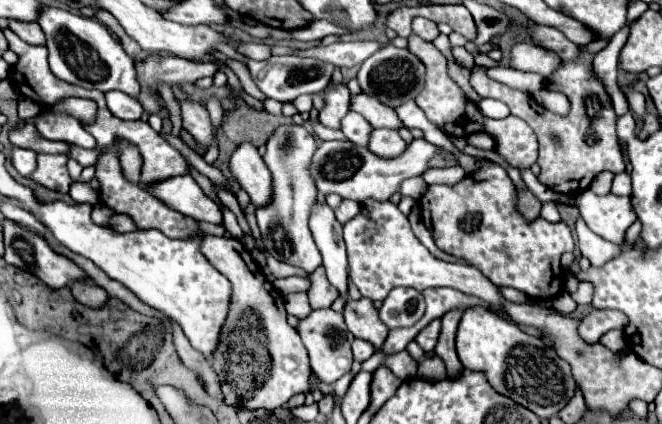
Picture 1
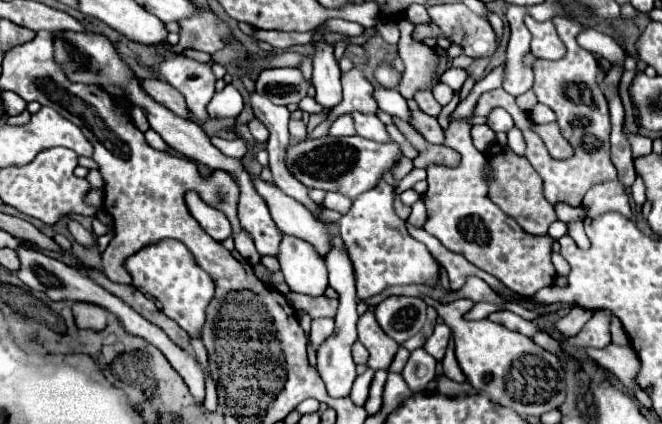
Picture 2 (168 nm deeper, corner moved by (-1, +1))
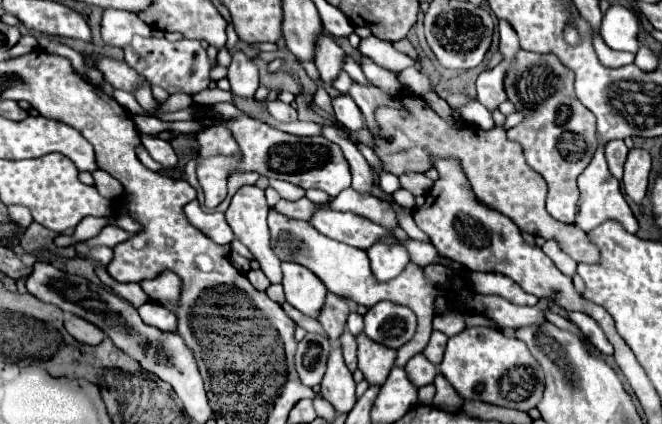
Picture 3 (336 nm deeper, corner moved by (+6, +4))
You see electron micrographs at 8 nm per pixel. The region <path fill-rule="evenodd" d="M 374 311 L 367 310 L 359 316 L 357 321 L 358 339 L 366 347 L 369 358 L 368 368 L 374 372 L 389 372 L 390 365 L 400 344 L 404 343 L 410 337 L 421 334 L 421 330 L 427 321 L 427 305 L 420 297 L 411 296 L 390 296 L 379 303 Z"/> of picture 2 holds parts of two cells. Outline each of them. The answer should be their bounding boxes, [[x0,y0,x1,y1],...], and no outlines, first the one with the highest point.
[[373,296,427,344],[357,310,400,372]]

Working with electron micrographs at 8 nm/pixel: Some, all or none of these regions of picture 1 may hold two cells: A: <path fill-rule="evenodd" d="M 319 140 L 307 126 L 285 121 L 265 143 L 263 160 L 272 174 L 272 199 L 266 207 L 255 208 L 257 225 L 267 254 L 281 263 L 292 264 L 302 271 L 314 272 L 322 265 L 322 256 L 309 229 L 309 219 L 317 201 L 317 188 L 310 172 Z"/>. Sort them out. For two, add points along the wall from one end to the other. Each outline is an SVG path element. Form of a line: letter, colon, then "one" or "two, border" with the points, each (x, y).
A: one

